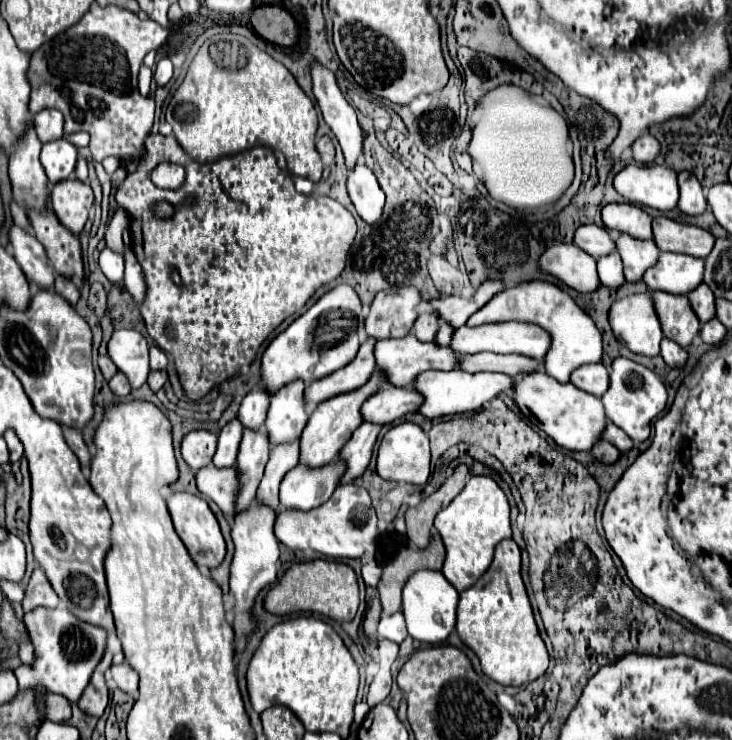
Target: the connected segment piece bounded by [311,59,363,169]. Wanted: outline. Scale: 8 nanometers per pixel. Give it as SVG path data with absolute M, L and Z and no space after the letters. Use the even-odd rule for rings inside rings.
M317 59L311 61L311 81L313 81L313 95L323 113L323 119L337 137L347 167L351 169L361 159L361 143L363 143L363 131L357 123L357 115L343 97L343 93L339 91L333 71L327 69L323 63L319 63Z

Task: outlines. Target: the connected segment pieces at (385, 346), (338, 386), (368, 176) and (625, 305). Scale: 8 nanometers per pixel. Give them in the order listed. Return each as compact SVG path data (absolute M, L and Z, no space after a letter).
M405 335L401 339L379 339L375 343L375 359L377 359L377 367L385 371L389 383L397 387L411 387L413 379L417 379L421 371L429 371L429 369L453 371L461 363L461 357L451 347L441 347L435 341L421 343L415 335Z
M367 337L361 343L361 349L353 363L345 365L341 371L335 371L333 375L327 375L319 381L313 381L311 387L305 391L305 401L307 405L317 405L333 395L353 391L361 385L365 385L375 369L375 359L373 359L373 337Z
M363 161L357 163L357 167L353 167L353 171L349 171L347 191L349 191L349 197L351 197L359 217L367 223L375 223L383 211L385 193L381 191L373 171L369 167L365 167Z
M647 293L617 299L609 311L609 325L617 341L631 353L645 357L659 355L663 331Z

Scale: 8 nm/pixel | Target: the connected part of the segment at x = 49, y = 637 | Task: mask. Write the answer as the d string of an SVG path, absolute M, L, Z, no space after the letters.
M37 607L35 611L25 615L25 627L35 645L35 661L31 665L21 665L16 669L18 686L27 689L41 685L47 691L65 695L69 701L77 701L89 685L97 663L103 659L103 653L107 649L107 631L77 619L65 607Z

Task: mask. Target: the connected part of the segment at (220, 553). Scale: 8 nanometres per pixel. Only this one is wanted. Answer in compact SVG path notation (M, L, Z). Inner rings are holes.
M173 493L167 499L167 507L175 525L175 531L179 535L179 539L185 543L189 555L193 557L193 561L197 565L207 565L209 569L221 565L223 557L225 557L225 541L219 529L219 523L213 515L213 511L209 509L207 501L197 497L197 495L189 495L189 493Z

